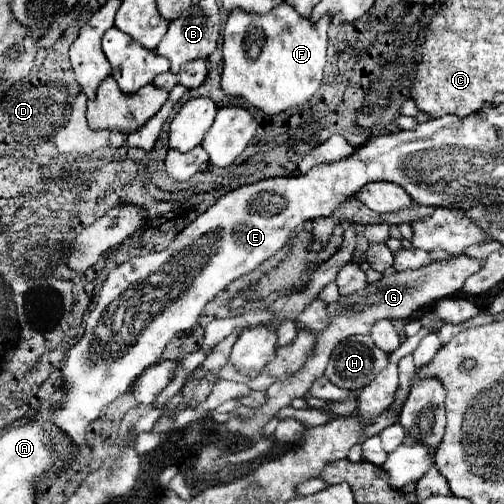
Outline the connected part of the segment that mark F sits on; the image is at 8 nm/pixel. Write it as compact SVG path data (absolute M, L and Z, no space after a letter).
M282 1L266 15L246 13L244 9L234 9L228 15L224 27L224 71L222 71L222 89L228 97L244 97L256 109L266 115L278 115L294 105L306 103L322 83L324 63L326 63L326 41L328 41L328 23L324 15L320 21L300 17L292 5Z

